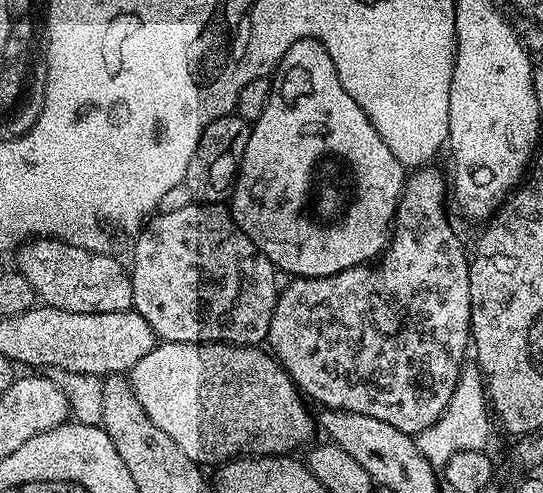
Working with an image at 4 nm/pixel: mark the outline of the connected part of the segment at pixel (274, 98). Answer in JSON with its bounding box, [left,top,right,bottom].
[230,40,404,278]

